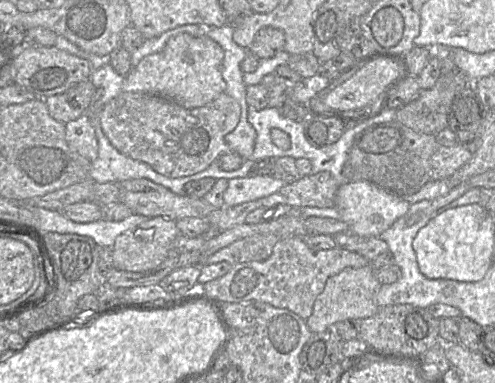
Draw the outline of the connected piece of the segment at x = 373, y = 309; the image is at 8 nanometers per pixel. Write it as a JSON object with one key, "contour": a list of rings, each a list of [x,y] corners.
{"contour":[[[369,264],[362,268],[345,268],[328,278],[322,292],[316,297],[311,315],[306,319],[309,330],[323,332],[345,319],[364,319],[375,315],[380,307],[376,296],[380,283],[375,269]]]}

